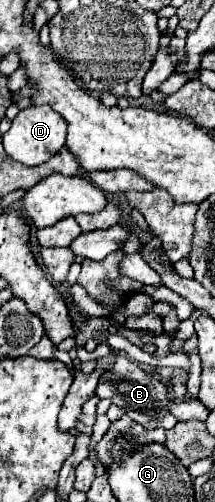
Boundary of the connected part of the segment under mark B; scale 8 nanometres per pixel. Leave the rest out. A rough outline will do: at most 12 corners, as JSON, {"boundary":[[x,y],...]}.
{"boundary":[[117,352],[97,386],[131,420],[171,430],[169,390]]}

